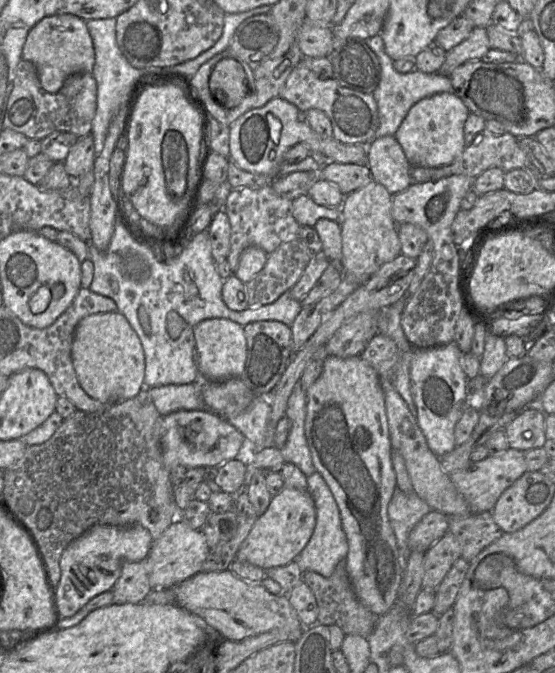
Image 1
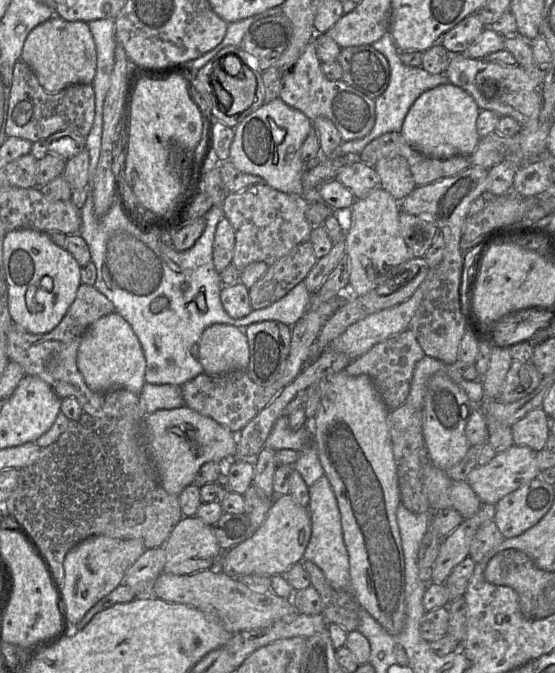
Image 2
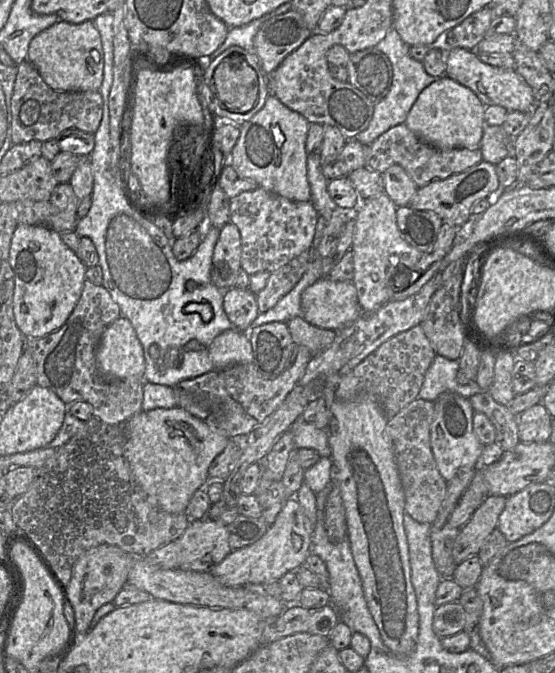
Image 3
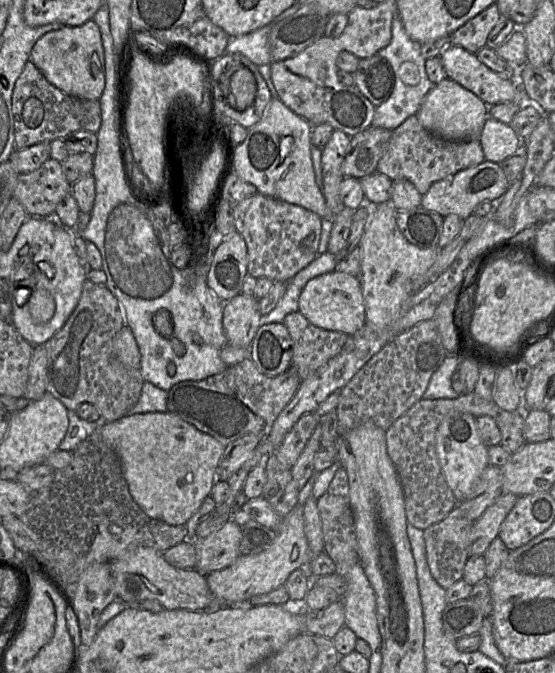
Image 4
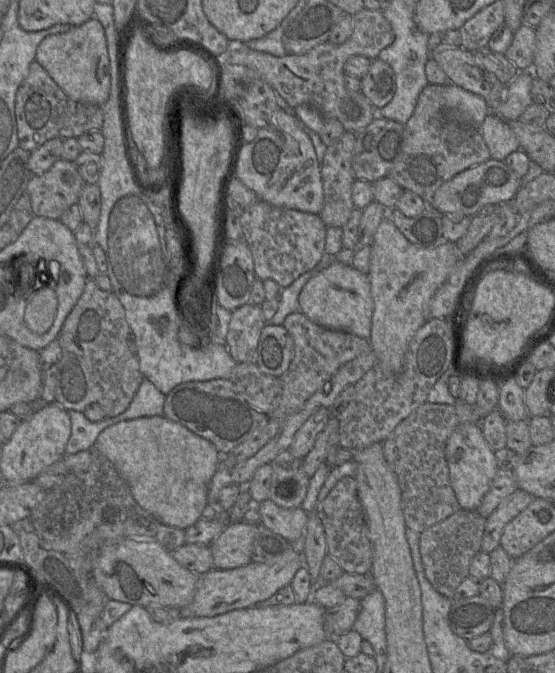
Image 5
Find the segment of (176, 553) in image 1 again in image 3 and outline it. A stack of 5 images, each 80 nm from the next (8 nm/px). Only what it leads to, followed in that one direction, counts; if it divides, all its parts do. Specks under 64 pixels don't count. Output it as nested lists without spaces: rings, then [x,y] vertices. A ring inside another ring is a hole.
[[[211,518],[190,521],[178,539],[181,546],[179,569],[196,572],[211,572],[231,551],[225,524]]]

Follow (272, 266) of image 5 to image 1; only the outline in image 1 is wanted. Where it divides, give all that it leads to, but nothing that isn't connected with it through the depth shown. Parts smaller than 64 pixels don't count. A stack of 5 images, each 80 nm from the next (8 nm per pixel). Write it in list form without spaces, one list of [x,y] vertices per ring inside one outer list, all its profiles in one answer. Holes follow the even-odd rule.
[[[270,185],[261,188],[233,189],[224,206],[230,226],[230,252],[227,262],[233,272],[237,271],[242,251],[249,246],[257,246],[267,254],[273,252],[282,243],[298,238],[301,226],[292,214],[292,201],[279,196]]]

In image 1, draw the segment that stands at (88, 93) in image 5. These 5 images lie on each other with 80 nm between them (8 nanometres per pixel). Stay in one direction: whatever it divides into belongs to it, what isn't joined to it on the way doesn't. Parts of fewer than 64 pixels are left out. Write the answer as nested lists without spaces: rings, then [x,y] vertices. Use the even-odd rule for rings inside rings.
[[[66,12],[43,18],[28,32],[22,59],[34,64],[40,84],[48,93],[59,91],[66,78],[72,74],[92,73],[95,52],[86,21]]]

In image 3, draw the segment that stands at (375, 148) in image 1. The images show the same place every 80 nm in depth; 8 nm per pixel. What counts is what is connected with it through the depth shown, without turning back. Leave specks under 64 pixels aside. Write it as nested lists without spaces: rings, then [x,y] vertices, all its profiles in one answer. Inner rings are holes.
[[[390,166],[382,175],[384,192],[397,207],[409,205],[418,187],[403,167]]]

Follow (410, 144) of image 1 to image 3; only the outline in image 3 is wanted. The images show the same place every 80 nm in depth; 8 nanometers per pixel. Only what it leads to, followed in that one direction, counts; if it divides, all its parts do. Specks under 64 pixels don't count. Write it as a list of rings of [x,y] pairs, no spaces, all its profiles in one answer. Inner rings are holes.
[[[442,76],[420,93],[407,115],[405,124],[420,139],[439,149],[475,149],[479,147],[484,132],[485,108],[468,87],[448,76]]]

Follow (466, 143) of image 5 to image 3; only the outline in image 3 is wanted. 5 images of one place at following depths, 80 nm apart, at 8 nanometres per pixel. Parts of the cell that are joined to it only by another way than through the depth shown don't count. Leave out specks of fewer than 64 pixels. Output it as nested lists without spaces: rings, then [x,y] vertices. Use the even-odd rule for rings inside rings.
[[[402,123],[390,128],[370,144],[365,168],[383,173],[390,166],[398,164],[420,188],[432,181],[443,180],[453,174],[460,173],[482,160],[480,145],[475,149],[442,150],[420,139],[405,123]]]

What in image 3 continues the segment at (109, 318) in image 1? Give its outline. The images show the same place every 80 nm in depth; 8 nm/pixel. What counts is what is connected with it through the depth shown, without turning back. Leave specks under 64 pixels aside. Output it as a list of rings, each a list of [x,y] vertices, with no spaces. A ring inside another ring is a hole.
[[[119,317],[102,334],[96,351],[96,367],[99,376],[107,380],[142,378],[143,348],[125,317]]]

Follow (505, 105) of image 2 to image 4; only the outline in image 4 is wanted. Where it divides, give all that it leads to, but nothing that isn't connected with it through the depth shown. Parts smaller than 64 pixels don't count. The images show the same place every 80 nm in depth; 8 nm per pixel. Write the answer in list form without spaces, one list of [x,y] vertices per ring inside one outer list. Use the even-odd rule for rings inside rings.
[[[447,46],[440,55],[442,66],[448,78],[459,83],[465,89],[473,92],[488,106],[499,103],[512,102],[516,104],[527,103],[526,94],[516,79],[505,79],[483,64],[475,53],[465,50],[461,46]]]

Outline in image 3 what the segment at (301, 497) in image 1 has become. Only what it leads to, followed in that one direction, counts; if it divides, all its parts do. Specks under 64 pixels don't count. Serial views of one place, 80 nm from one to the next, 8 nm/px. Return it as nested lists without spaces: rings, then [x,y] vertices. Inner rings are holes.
[[[290,497],[262,538],[249,546],[232,550],[211,573],[220,583],[229,587],[276,582],[285,573],[304,564],[311,554],[312,532],[313,527],[302,506],[295,497]]]

